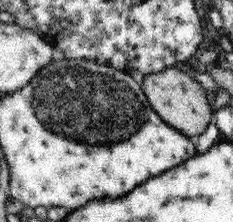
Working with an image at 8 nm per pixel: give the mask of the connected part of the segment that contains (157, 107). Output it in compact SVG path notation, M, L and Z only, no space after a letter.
M167 67L162 71L144 75L142 89L151 108L169 125L186 137L203 134L213 122L215 110L207 101L207 91L190 75L188 70Z

